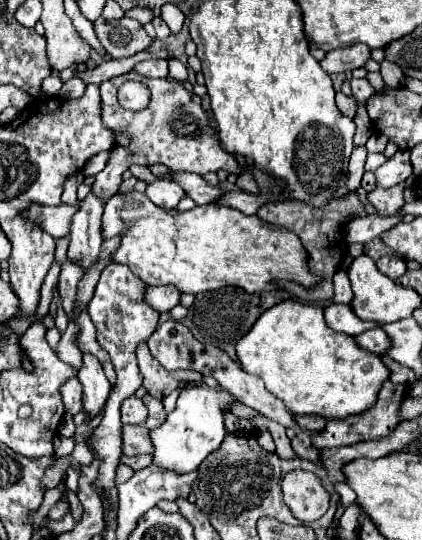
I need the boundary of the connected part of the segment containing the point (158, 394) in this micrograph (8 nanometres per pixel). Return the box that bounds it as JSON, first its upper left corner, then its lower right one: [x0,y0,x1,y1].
[136,344,196,400]

